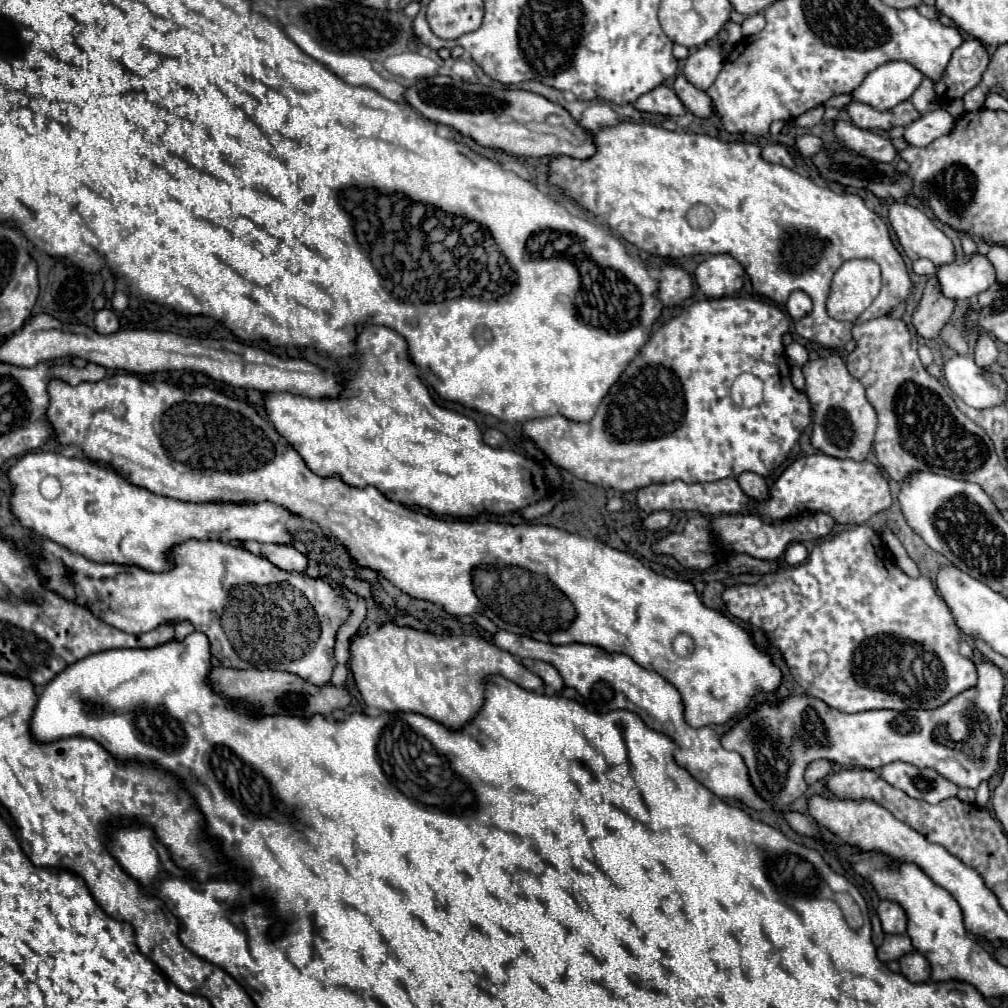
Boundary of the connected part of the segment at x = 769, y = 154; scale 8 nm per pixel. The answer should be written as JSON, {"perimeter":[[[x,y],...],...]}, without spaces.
{"perimeter":[[[769,144],[763,148],[763,158],[771,164],[781,164],[781,166],[787,166],[787,168],[795,168],[795,162],[793,162],[793,156],[781,146],[781,144]]]}

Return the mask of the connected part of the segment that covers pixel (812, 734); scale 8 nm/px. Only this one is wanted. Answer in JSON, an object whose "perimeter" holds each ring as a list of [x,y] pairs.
{"perimeter":[[[975,660],[975,668],[977,668],[977,674],[979,674],[979,680],[977,680],[977,686],[973,688],[967,688],[963,690],[959,696],[953,696],[947,704],[935,708],[935,710],[869,710],[869,712],[859,712],[859,714],[845,714],[845,712],[839,712],[835,708],[829,708],[825,702],[821,702],[819,698],[815,696],[805,696],[805,694],[795,694],[795,696],[787,696],[783,700],[779,700],[777,704],[757,704],[749,714],[745,714],[741,720],[737,720],[733,724],[731,730],[727,730],[723,736],[721,736],[721,744],[729,744],[727,748],[739,752],[749,768],[749,776],[751,776],[751,782],[755,786],[755,790],[771,804],[791,804],[793,800],[797,800],[801,794],[805,794],[807,790],[807,784],[803,780],[803,772],[807,768],[807,764],[811,764],[813,760],[819,760],[819,758],[825,758],[825,760],[831,760],[831,762],[839,762],[843,766],[859,766],[859,768],[869,768],[869,770],[879,770],[881,766],[889,764],[889,762],[895,762],[895,760],[901,760],[901,762],[907,762],[907,764],[915,764],[919,768],[935,768],[941,776],[949,778],[951,782],[955,782],[957,786],[967,786],[967,788],[977,788],[979,782],[983,780],[989,780],[997,768],[999,768],[999,754],[1001,754],[1001,742],[1003,742],[1003,718],[1001,718],[1001,698],[1003,698],[1003,688],[1005,688],[1005,678],[1001,674],[1001,670],[989,662],[989,660]]]}

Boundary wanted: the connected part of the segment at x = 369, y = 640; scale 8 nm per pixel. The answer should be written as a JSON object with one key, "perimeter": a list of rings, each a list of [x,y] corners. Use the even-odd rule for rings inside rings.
{"perimeter":[[[393,618],[383,620],[373,634],[355,634],[349,642],[349,668],[353,672],[355,684],[365,700],[365,704],[375,706],[383,712],[419,712],[429,716],[451,730],[461,728],[469,722],[483,704],[483,678],[487,674],[501,674],[503,678],[519,684],[527,690],[537,690],[543,686],[541,678],[519,664],[509,652],[497,648],[495,644],[483,640],[481,636],[453,634],[453,632],[425,632],[411,626],[397,626]]]}

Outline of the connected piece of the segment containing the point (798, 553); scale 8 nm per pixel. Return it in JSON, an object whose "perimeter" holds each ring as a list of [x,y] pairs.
{"perimeter":[[[791,544],[784,553],[784,559],[788,565],[797,566],[807,558],[807,548],[803,544]]]}

